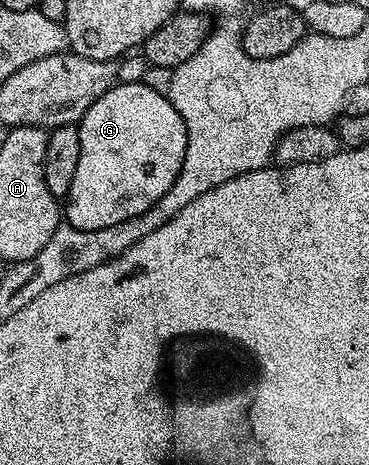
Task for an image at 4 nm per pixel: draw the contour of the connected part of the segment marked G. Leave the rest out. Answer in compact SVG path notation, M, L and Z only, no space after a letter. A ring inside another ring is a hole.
M148 82L117 83L109 88L81 119L79 133L79 166L75 169L75 181L63 203L63 215L68 226L75 229L107 229L119 225L119 221L131 221L131 217L145 217L153 206L161 203L163 193L171 189L175 177L187 153L187 129L183 117L169 100L168 94L148 87Z

